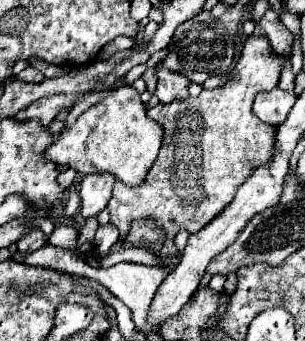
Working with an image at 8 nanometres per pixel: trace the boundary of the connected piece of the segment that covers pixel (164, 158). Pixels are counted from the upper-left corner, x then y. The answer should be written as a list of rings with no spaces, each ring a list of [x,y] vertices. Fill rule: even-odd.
[[[251,35],[243,45],[241,57],[239,57],[235,71],[231,73],[231,81],[227,81],[227,85],[223,85],[219,89],[203,91],[199,97],[189,97],[183,103],[169,103],[169,105],[159,103],[157,107],[149,109],[147,115],[151,115],[151,119],[161,123],[165,129],[163,147],[159,151],[159,157],[155,161],[155,165],[151,167],[143,185],[127,187],[127,185],[115,181],[113,197],[107,205],[109,215],[111,215],[111,223],[119,229],[119,237],[123,241],[127,241],[133,221],[155,219],[155,223],[165,233],[165,241],[163,241],[161,249],[157,251],[157,255],[159,257],[177,255],[179,249],[173,243],[175,235],[179,231],[197,233],[201,227],[211,223],[211,219],[215,219],[231,203],[237,187],[241,187],[247,181],[251,171],[255,171],[255,167],[259,167],[261,163],[267,163],[267,159],[271,159],[273,141],[275,141],[275,127],[259,121],[253,115],[251,107],[253,107],[253,99],[257,93],[271,91],[277,87],[283,63],[285,63],[285,59],[271,51],[271,45],[267,39]]]

